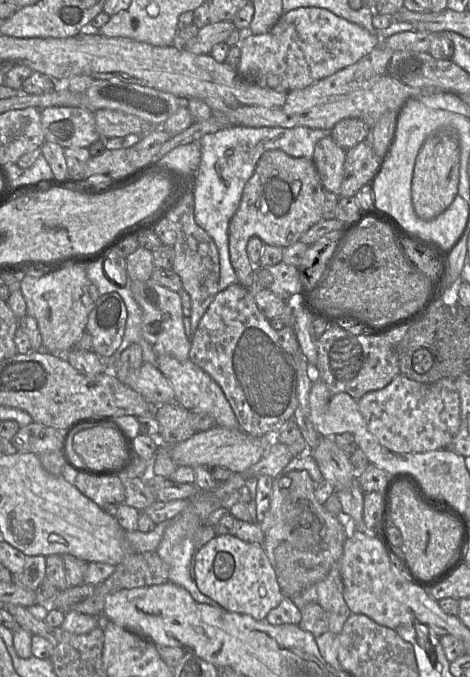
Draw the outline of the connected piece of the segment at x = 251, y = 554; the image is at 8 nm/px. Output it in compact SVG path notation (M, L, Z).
M234 535L216 536L196 552L195 582L199 591L217 602L221 608L249 615L256 621L266 621L269 612L278 607L285 598L263 545L244 542Z

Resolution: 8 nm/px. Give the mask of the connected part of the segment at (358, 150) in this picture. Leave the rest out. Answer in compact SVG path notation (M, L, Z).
M370 137L347 150L339 198L354 197L364 185L371 183L381 163Z

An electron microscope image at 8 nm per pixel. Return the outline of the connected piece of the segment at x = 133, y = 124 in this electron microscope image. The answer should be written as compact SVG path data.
M100 109L94 112L101 138L123 137L128 134L145 135L152 127L140 118L119 111Z

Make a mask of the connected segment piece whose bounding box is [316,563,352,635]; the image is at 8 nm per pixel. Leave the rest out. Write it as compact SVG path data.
M339 563L333 567L324 580L316 584L316 589L318 604L328 617L329 631L335 635L340 635L352 612L343 597L343 582Z

